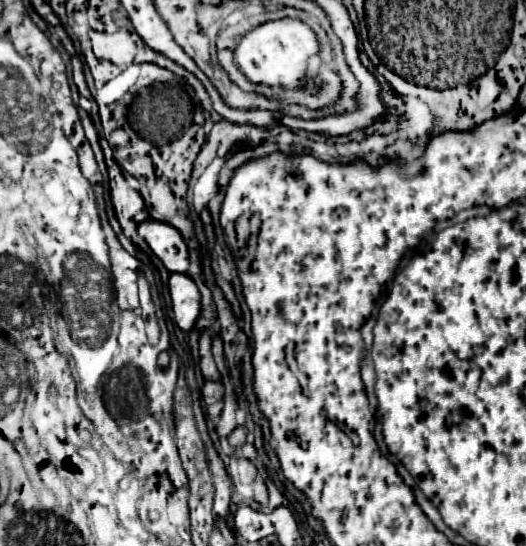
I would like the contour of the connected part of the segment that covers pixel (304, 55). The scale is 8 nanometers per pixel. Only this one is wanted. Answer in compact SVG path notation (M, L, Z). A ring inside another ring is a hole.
M289 17L269 21L243 36L235 50L235 64L247 74L251 82L267 86L287 84L295 88L297 84L303 84L303 80L311 76L309 74L311 50L307 46L319 46L314 32L307 24Z

